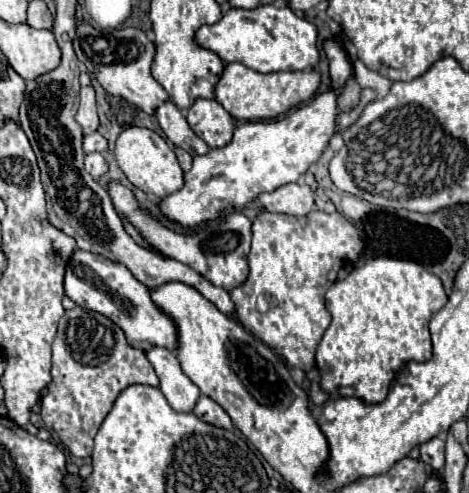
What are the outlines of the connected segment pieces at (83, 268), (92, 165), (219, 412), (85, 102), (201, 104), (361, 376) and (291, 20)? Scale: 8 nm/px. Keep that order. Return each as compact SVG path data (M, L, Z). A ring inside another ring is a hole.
M77 249L67 265L65 293L79 307L97 311L109 317L115 325L119 325L127 337L127 343L135 349L149 351L153 347L167 347L167 349L177 347L175 321L153 303L151 291L141 281L137 281L133 273L119 261L111 261L103 255Z
M91 153L85 157L85 171L93 177L93 179L99 179L107 173L107 161L101 153Z
M201 395L199 405L195 405L193 413L195 413L201 421L205 421L205 423L209 423L209 425L215 425L215 427L221 427L221 429L233 429L233 423L231 423L229 415L227 415L213 399L209 399L209 397L205 397L205 395Z
M83 87L81 89L81 105L75 115L77 123L83 129L83 135L89 135L97 131L99 127L99 117L97 117L97 107L95 107L95 91L93 87Z
M197 99L187 111L187 121L209 147L227 145L235 131L233 117L215 99Z
M375 257L354 269L341 281L333 283L325 294L325 305L331 313L331 325L327 327L317 347L317 369L321 373L321 387L333 397L359 397L365 403L381 403L395 373L407 361L431 359L431 335L429 319L447 303L443 283L437 275L425 271L423 265L401 258Z
M261 5L257 9L229 9L221 21L203 25L197 31L197 43L217 53L225 63L241 63L259 73L303 71L319 61L317 27L297 17L289 7Z

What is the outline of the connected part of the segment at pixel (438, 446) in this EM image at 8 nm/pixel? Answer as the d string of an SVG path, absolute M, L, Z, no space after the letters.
M433 437L431 441L423 443L421 447L421 461L427 465L433 465L435 471L439 471L445 465L445 441L439 437Z

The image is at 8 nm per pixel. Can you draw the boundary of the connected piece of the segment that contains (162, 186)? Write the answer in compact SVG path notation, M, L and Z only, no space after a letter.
M127 127L115 145L115 159L127 179L141 191L153 193L157 197L165 197L183 187L183 171L177 163L177 157L169 143L155 131L147 127Z

